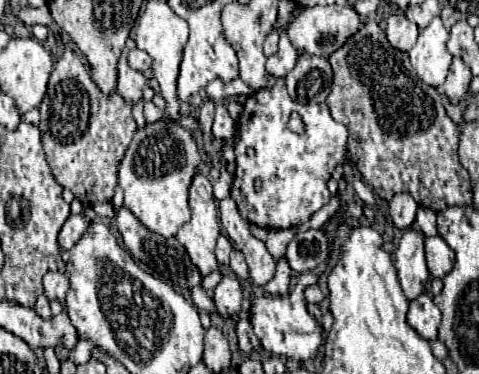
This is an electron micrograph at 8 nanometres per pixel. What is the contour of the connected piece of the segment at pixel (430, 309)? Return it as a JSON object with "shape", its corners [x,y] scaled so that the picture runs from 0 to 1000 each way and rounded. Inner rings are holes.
{"shape":[[[877,786],[868,802],[856,807],[856,829],[848,845],[852,866],[894,914],[906,914],[914,904],[914,872],[919,872],[919,829],[902,807],[898,791]]]}

